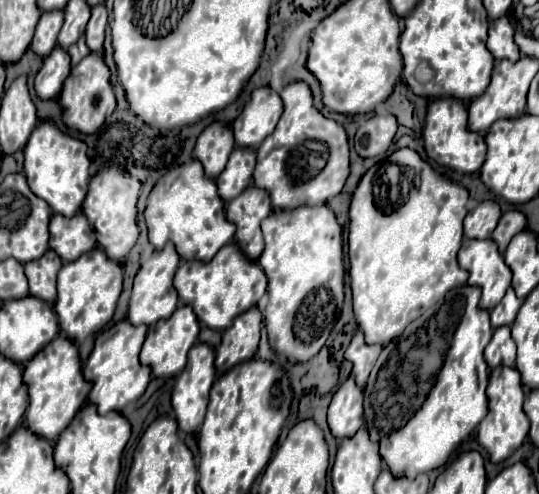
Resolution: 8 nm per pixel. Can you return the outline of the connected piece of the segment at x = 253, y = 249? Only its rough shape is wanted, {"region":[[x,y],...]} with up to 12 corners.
{"region":[[251,185],[225,211],[235,241],[253,261],[263,251],[259,223],[273,211],[269,193]]}

